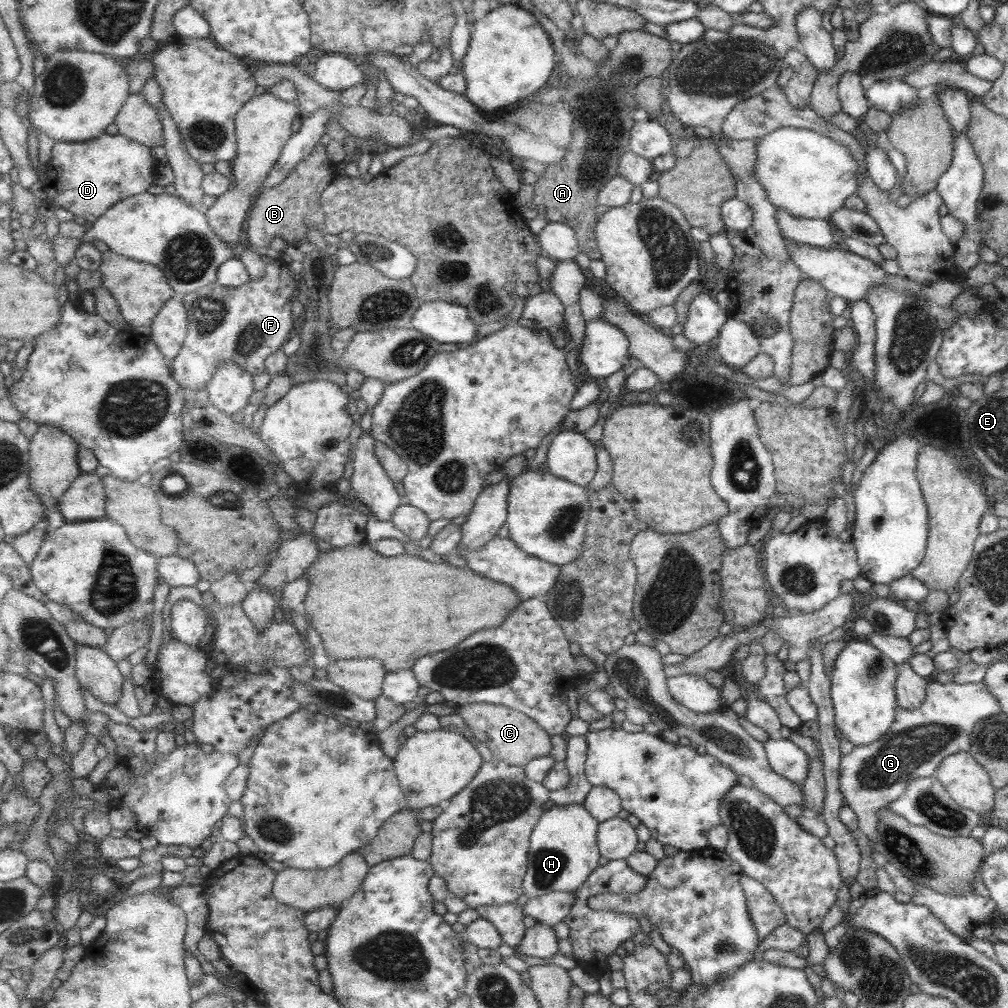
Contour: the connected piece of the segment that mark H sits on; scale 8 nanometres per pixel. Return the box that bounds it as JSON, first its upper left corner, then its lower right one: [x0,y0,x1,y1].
[524,803,602,897]

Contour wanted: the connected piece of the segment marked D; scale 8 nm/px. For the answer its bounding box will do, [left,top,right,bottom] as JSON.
[42,132,162,223]

